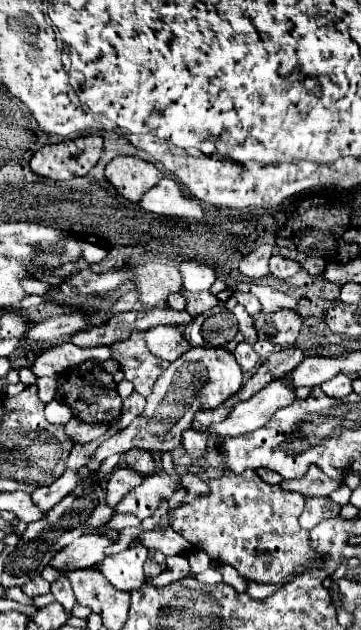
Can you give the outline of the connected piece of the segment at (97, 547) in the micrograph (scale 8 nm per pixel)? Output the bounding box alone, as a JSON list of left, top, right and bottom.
[51,534,113,572]

